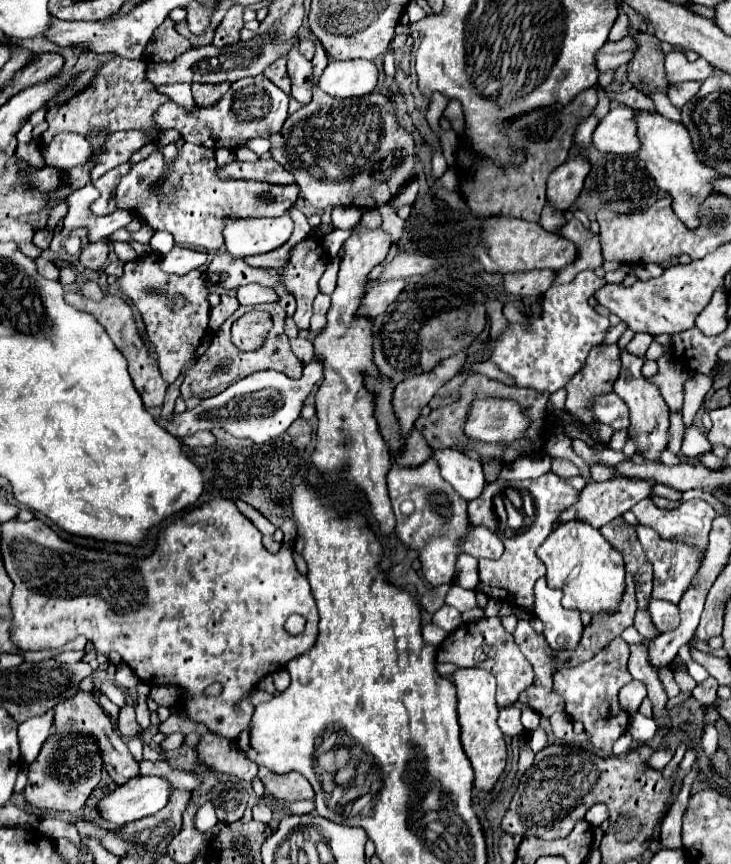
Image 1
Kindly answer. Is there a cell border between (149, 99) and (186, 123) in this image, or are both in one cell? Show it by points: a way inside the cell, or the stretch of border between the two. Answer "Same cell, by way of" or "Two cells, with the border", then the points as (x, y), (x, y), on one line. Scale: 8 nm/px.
Two cells, with the border (166, 129), (160, 128), (159, 125), (156, 124), (155, 115), (156, 112), (159, 111), (161, 107), (163, 107), (163, 105), (171, 103), (171, 101)

